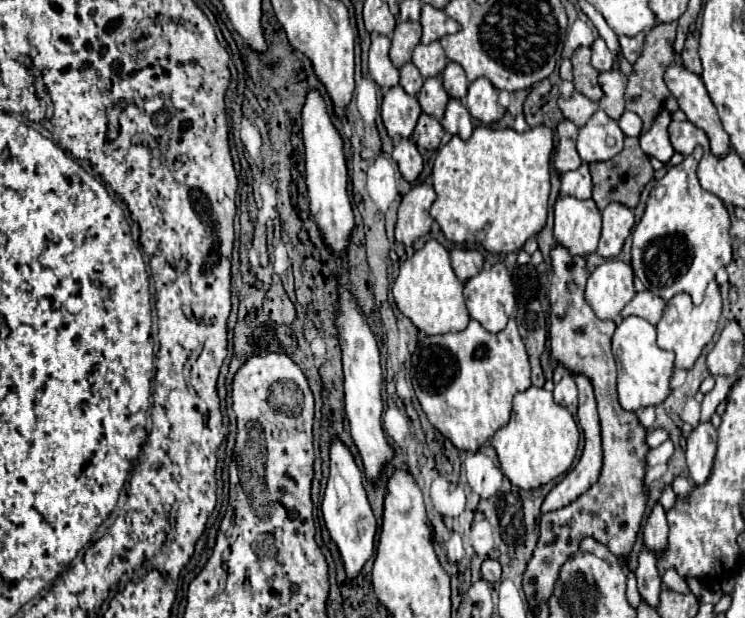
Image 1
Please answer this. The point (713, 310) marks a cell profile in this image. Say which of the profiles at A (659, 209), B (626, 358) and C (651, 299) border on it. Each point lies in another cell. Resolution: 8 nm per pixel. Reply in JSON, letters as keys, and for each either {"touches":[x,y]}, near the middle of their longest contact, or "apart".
{"A":{"touches":[690,295]},"B":{"touches":[664,348]},"C":{"touches":[661,314]}}

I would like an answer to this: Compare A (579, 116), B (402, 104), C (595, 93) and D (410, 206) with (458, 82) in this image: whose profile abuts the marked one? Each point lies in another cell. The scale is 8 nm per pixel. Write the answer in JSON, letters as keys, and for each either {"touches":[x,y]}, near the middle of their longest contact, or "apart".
{"A":"apart","B":"apart","C":"apart","D":"apart"}

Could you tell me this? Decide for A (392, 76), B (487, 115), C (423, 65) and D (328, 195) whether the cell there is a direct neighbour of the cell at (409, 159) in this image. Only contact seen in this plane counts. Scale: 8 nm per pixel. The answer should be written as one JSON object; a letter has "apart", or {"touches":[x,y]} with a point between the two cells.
{"A":"apart","B":"apart","C":"apart","D":"apart"}

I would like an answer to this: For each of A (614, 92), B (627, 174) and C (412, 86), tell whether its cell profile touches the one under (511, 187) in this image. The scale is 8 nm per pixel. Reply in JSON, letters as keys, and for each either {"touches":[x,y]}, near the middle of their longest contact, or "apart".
{"A":"apart","B":"apart","C":"apart"}

